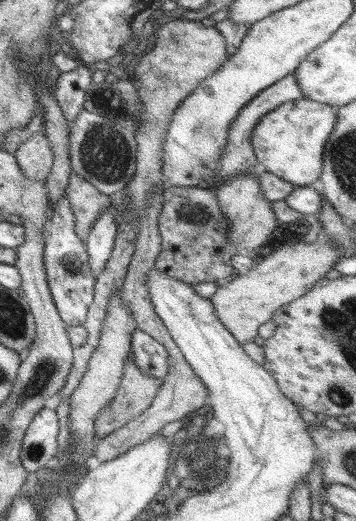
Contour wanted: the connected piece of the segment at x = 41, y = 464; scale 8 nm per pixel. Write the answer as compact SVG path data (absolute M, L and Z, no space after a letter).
M43 408L27 427L21 447L21 462L25 470L37 472L52 465L57 454L59 420L56 410Z

